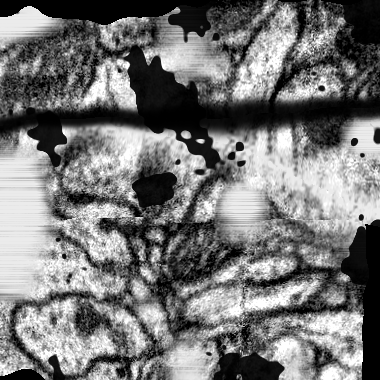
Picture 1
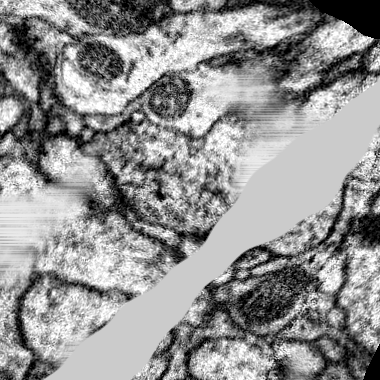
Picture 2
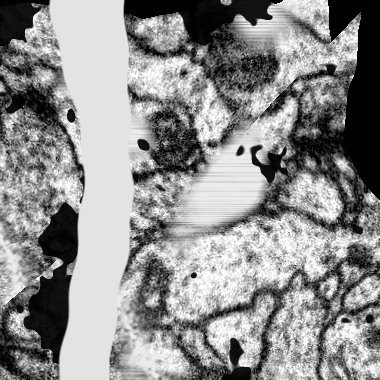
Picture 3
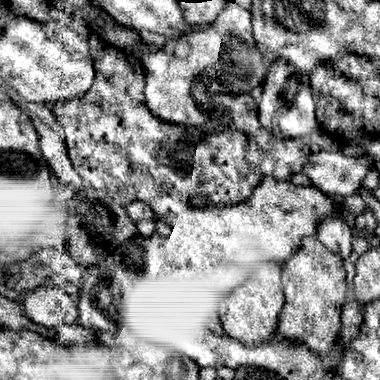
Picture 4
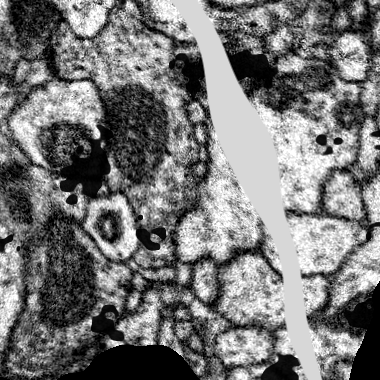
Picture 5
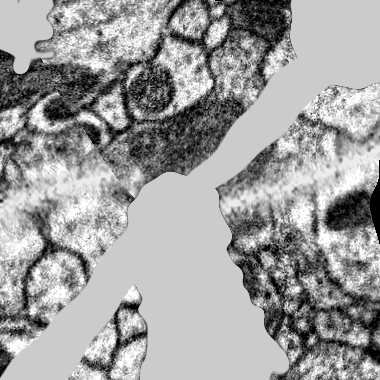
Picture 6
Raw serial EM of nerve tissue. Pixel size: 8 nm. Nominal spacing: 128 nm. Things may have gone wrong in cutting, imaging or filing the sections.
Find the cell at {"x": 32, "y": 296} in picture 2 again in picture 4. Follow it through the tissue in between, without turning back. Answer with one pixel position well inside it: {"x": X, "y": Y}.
{"x": 250, "y": 315}

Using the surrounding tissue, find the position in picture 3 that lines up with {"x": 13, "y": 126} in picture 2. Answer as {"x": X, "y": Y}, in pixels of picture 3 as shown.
{"x": 355, "y": 189}

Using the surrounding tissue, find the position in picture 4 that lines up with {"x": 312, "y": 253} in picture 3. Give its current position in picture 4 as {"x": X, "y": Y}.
{"x": 316, "y": 228}

